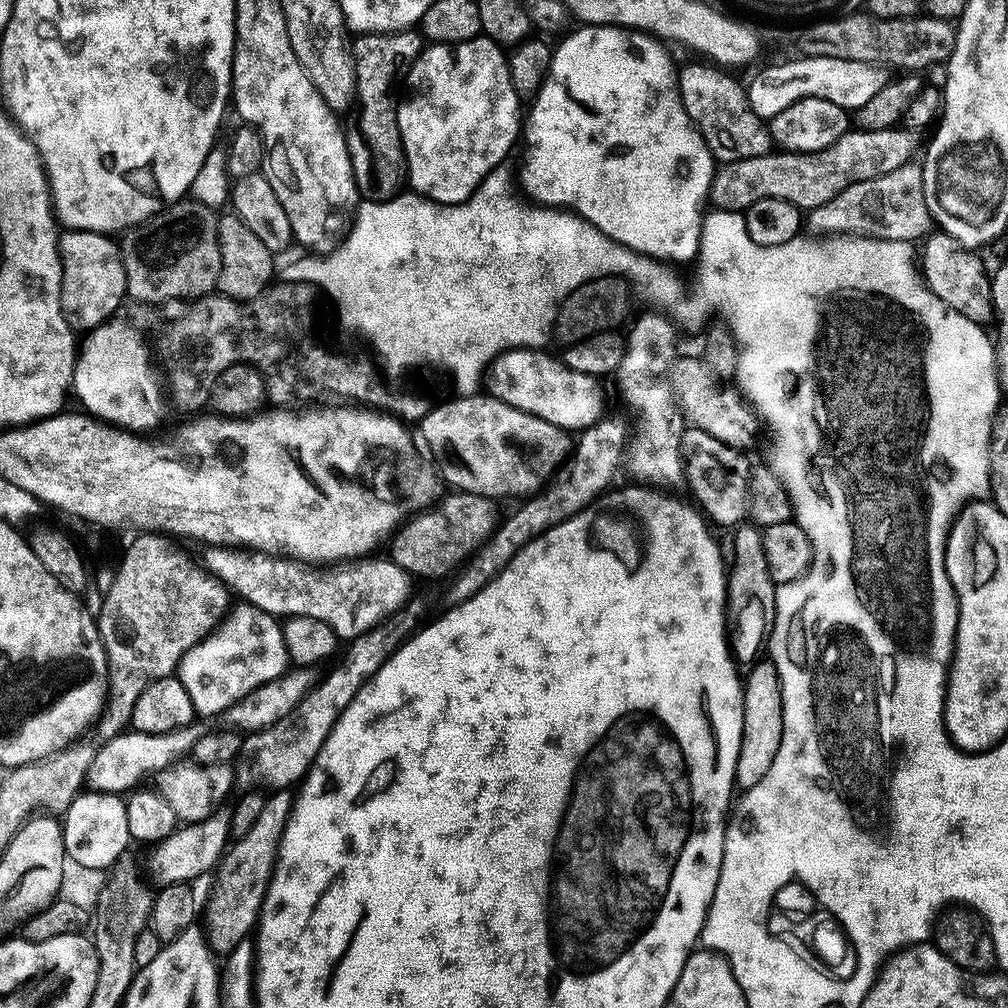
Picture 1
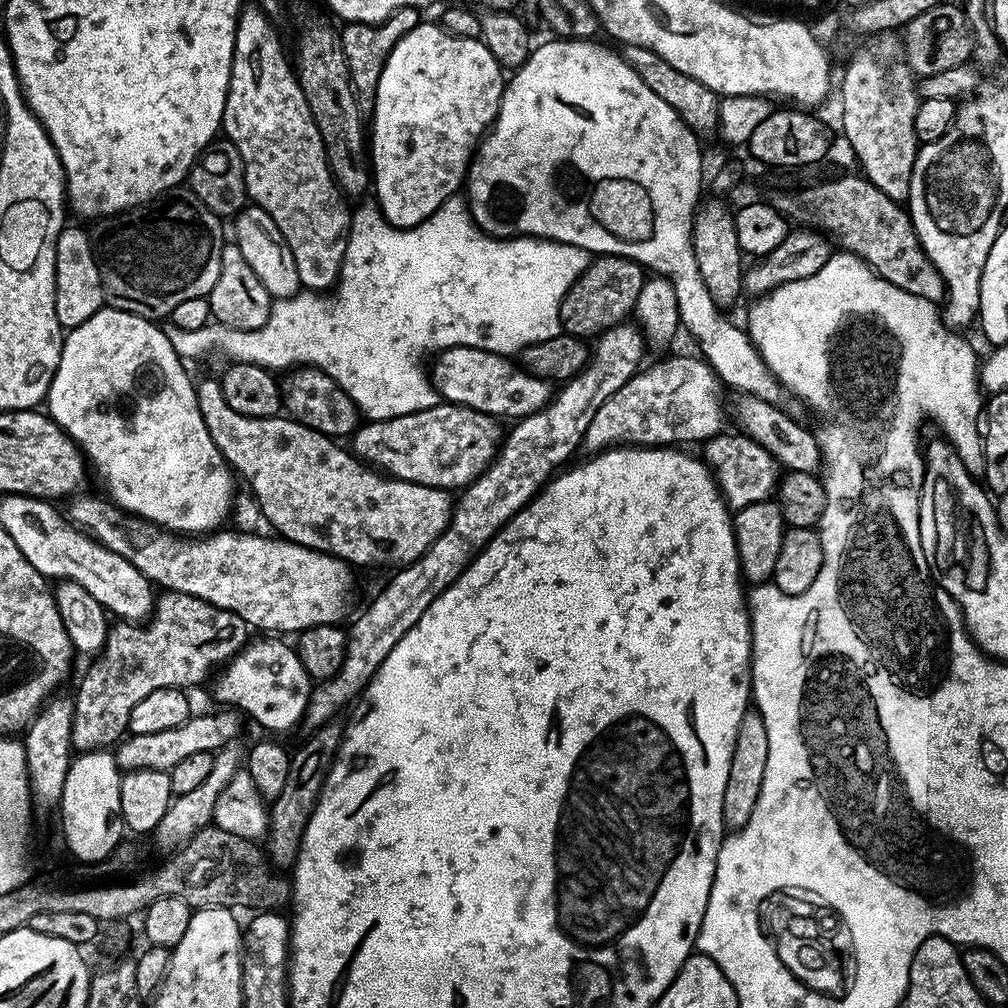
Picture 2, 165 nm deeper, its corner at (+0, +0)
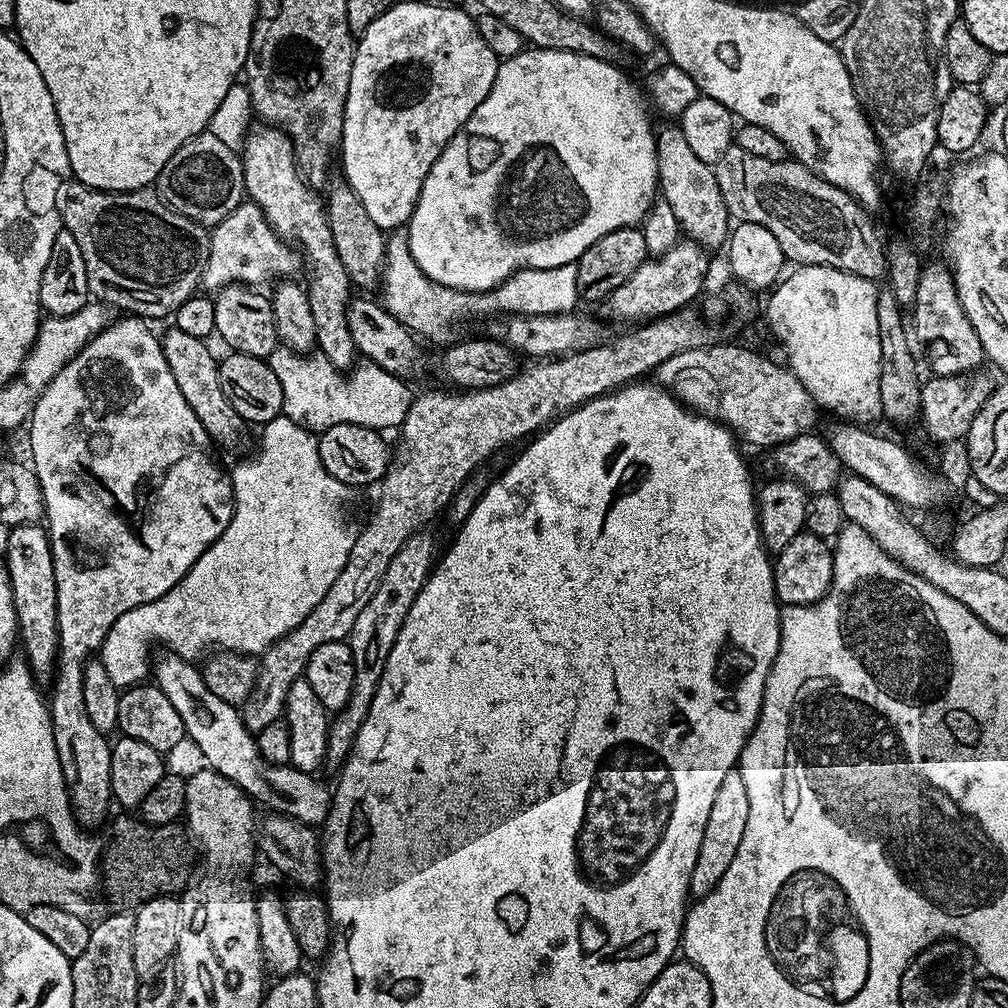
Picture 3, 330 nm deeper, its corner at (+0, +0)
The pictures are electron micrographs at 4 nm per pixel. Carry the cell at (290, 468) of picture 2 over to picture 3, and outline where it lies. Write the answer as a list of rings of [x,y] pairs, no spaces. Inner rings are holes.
[[[175,326],[169,327],[168,333],[163,333],[162,343],[166,356],[166,366],[170,366],[170,374],[174,374],[174,382],[178,382],[178,390],[182,390],[182,398],[186,398],[186,402],[190,402],[190,410],[194,410],[194,414],[198,414],[198,422],[202,422],[202,426],[217,445],[238,443],[240,431],[246,428],[246,422],[238,414],[238,410],[234,410],[234,406],[230,406],[226,394],[222,394],[222,386],[218,382],[220,365],[217,357],[212,357],[211,350],[206,346],[208,344],[203,339],[186,334],[185,331]]]

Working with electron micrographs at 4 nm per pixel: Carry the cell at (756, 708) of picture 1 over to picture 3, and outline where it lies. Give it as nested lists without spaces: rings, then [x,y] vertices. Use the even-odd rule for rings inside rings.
[[[738,770],[730,771],[722,778],[718,794],[714,794],[714,803],[710,806],[710,815],[706,817],[706,830],[702,830],[702,846],[698,846],[698,862],[694,862],[694,874],[690,874],[689,893],[699,898],[710,894],[722,882],[738,846],[742,843],[742,834],[746,834],[746,817],[750,814],[750,798],[746,795],[746,782]]]

